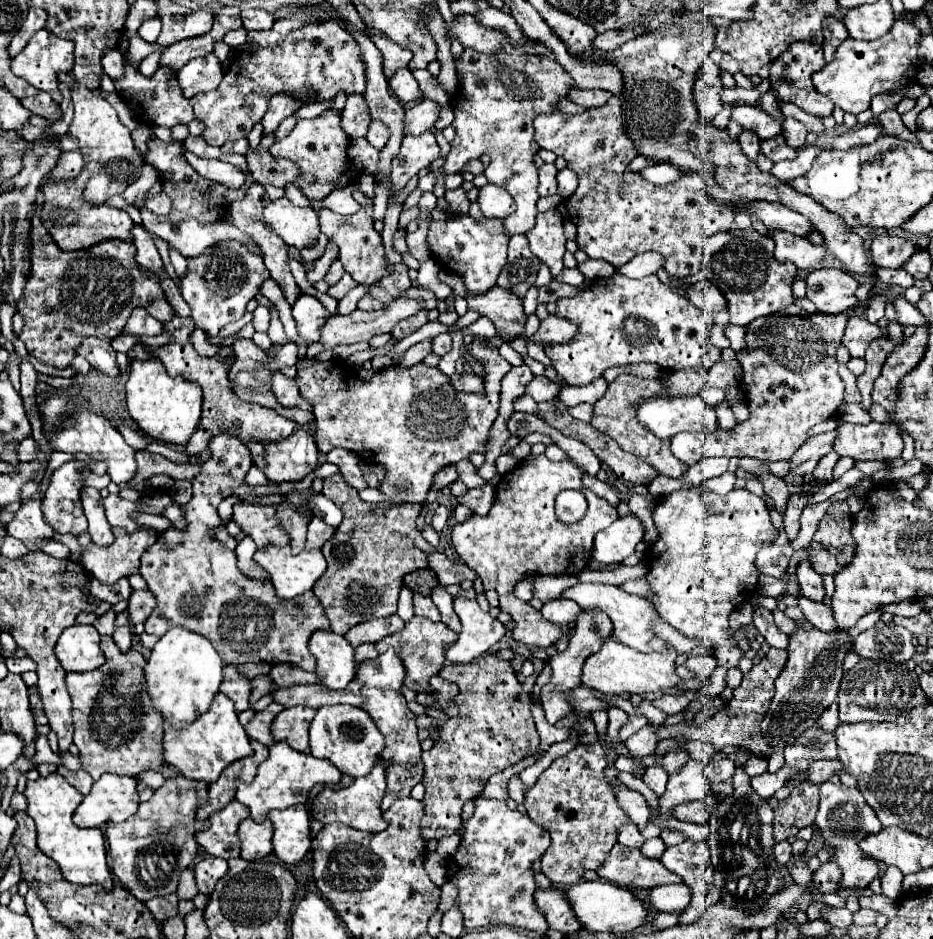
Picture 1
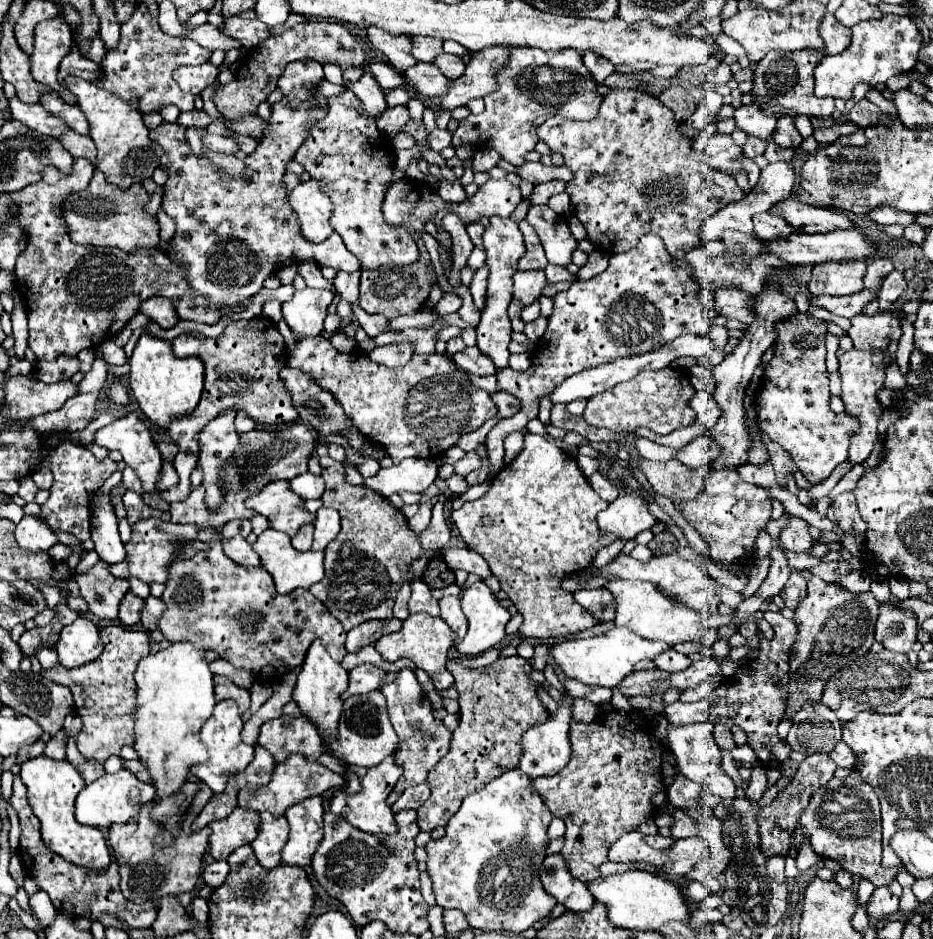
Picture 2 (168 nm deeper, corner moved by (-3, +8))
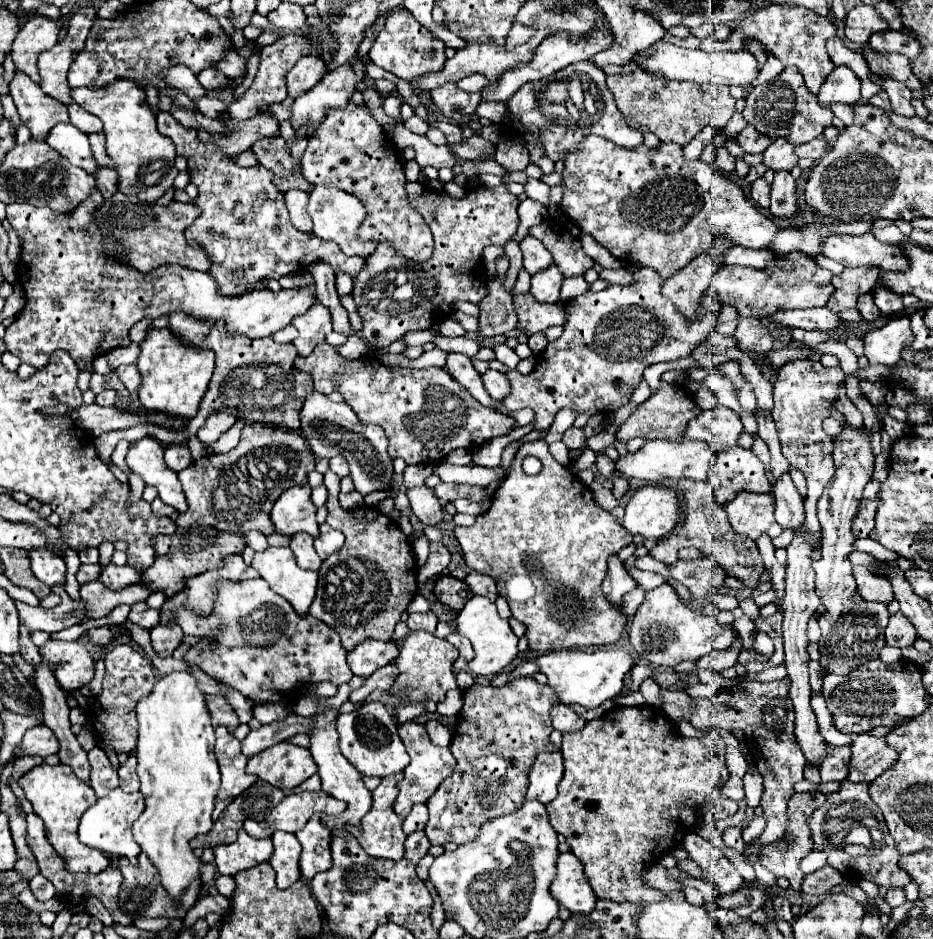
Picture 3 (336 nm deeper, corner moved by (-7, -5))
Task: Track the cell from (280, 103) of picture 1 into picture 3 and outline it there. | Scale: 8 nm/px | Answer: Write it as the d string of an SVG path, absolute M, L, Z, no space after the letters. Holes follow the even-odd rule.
M304 56L296 62L296 66L288 72L288 96L296 98L304 94L308 88L318 84L326 74L326 64L322 58Z

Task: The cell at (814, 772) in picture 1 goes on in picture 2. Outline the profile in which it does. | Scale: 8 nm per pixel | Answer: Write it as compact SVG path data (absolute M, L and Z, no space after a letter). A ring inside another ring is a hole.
M840 741L834 747L834 751L830 753L830 757L832 757L834 763L838 763L838 767L854 767L856 765L856 755L852 753L852 749L844 741Z

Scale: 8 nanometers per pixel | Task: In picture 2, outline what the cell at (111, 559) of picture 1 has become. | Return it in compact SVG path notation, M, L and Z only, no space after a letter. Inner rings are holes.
M144 519L132 525L132 541L126 543L126 559L120 565L110 565L112 575L128 579L136 577L144 583L166 583L168 569L176 559L190 559L198 551L208 549L206 543L198 539L200 527L192 523L166 523L162 519Z

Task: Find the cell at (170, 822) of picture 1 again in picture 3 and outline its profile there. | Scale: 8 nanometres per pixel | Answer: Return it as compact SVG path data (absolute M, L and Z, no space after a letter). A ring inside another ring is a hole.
M144 852L138 856L138 864L136 866L130 866L124 862L124 858L118 858L118 868L122 870L124 874L124 882L122 882L122 888L120 888L120 910L132 918L138 918L138 916L146 916L146 918L152 918L152 916L166 916L166 918L184 918L186 912L196 904L200 892L202 892L202 880L200 876L184 890L184 894L176 900L172 896L168 896L166 888L162 886L160 882L160 872L158 868L148 860L148 856L144 856Z

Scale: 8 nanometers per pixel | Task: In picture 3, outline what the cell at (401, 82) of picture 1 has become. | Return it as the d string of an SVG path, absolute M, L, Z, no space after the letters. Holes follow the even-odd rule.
M454 82L442 84L440 88L432 88L430 92L432 102L438 106L438 110L450 120L450 122L460 122L464 116L474 114L476 106L480 104L478 94L470 94L460 90Z

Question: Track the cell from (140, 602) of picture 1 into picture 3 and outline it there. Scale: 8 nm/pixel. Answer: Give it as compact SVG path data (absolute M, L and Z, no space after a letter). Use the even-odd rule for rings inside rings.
M178 622L158 624L150 630L152 634L152 648L158 656L172 656L172 652L180 646L182 640L182 628Z

